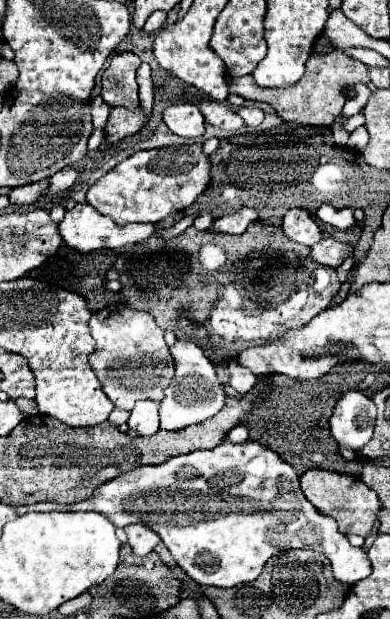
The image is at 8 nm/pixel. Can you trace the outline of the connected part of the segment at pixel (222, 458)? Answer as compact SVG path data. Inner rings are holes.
M224 440L214 450L190 452L158 466L130 470L106 486L112 488L112 510L106 502L96 500L88 502L90 508L110 518L118 528L148 522L178 566L200 586L232 588L254 582L268 558L288 548L310 548L326 554L334 578L344 584L356 584L372 572L366 552L354 548L338 532L336 520L306 500L294 468L258 442L230 444ZM206 500L212 500L212 508L206 506Z

